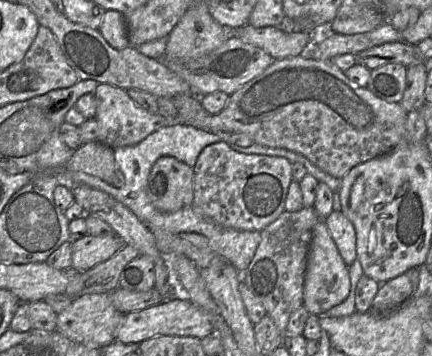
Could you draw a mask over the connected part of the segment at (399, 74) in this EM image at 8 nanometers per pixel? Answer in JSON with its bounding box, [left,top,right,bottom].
[367,63,407,103]

